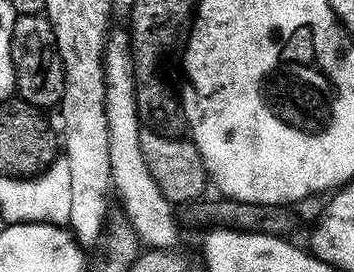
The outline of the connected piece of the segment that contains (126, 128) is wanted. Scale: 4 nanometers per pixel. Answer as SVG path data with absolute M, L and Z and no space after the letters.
M127 37L115 38L107 43L106 57L104 59L104 80L108 84L108 131L110 132L110 168L112 169L112 185L115 197L120 197L120 202L124 205L123 217L134 228L134 232L140 237L141 243L152 250L171 251L172 246L180 238L181 227L178 225L178 218L172 212L173 203L162 196L158 184L152 176L150 170L146 168L144 157L141 154L140 136L142 133L142 123L140 121L140 109L136 103L136 69L132 63L132 51Z

